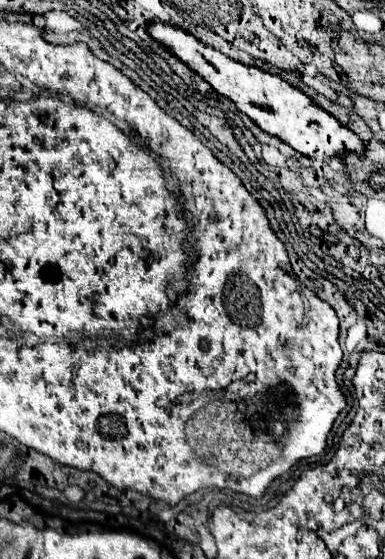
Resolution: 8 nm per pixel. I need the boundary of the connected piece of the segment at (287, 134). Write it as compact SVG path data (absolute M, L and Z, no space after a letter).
M160 19L148 21L146 31L154 41L164 45L168 53L176 55L184 65L188 65L194 73L198 73L204 81L208 81L216 93L228 97L236 105L236 109L248 115L262 131L282 139L298 153L324 161L328 157L340 157L344 151L354 151L354 153L364 151L364 145L356 137L356 133L340 125L330 113L326 113L322 107L318 107L312 99L308 99L302 91L286 83L282 77L270 75L258 67L248 67L244 63L238 63L222 55L220 51L200 43L194 35L186 33L184 29L172 23Z

